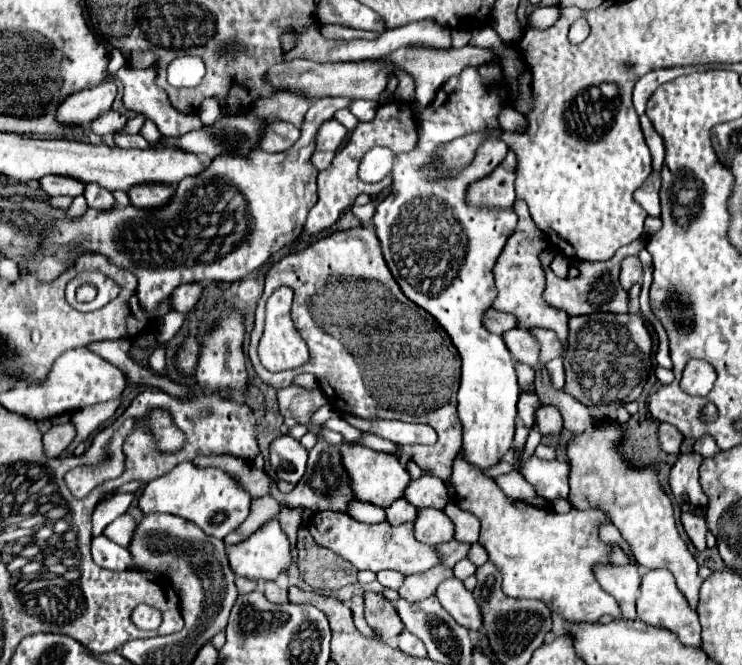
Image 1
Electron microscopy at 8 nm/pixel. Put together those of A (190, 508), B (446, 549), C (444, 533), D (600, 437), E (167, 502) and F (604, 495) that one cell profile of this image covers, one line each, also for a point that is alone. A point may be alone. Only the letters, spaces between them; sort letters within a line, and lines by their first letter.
A E
B
C
D F

